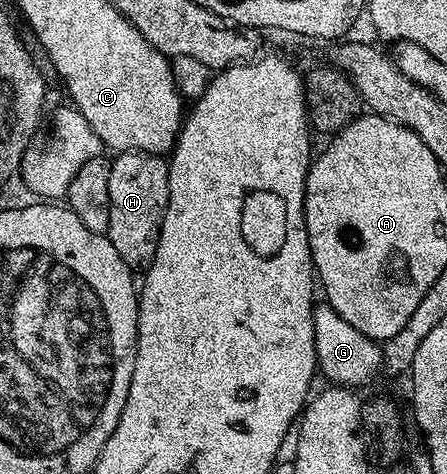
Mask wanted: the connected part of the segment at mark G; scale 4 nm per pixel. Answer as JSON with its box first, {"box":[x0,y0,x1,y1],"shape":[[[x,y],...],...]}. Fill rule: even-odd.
{"box":[313,304,384,388],"shape":[[[326,304],[316,305],[313,312],[313,330],[315,340],[315,361],[320,375],[328,378],[328,383],[339,388],[359,388],[371,382],[384,369],[383,351],[376,339],[365,336],[349,324],[349,320],[341,320],[341,316]]]}

